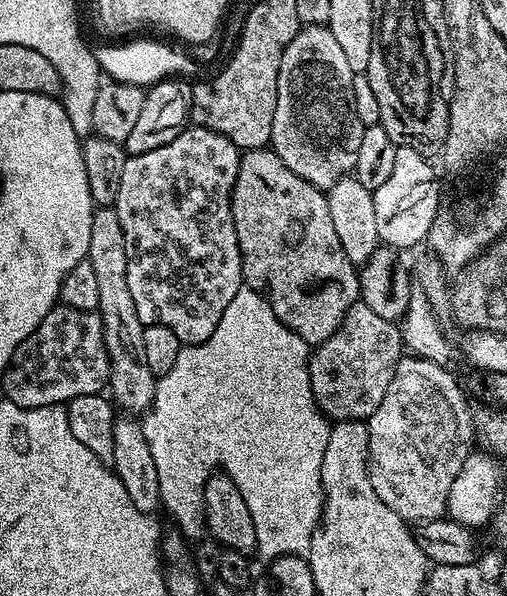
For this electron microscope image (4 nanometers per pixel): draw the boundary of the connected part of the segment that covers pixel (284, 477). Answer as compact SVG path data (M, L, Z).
M241 287L237 294L233 294L233 302L225 306L225 314L221 314L221 322L217 322L217 330L209 334L209 338L200 344L189 344L180 347L177 362L173 362L173 370L161 377L161 404L163 400L163 456L161 452L161 504L173 519L179 523L178 531L184 537L192 538L205 528L203 518L203 491L205 482L216 470L221 470L222 475L228 476L241 490L247 499L249 510L253 514L253 526L257 530L258 551L268 552L268 557L301 556L306 557L311 550L311 539L319 519L323 513L323 483L321 482L321 458L325 458L325 446L329 442L331 424L323 411L317 406L313 398L313 386L309 374L309 346L296 332L289 330L273 314L269 302L261 294L257 294L249 287Z

